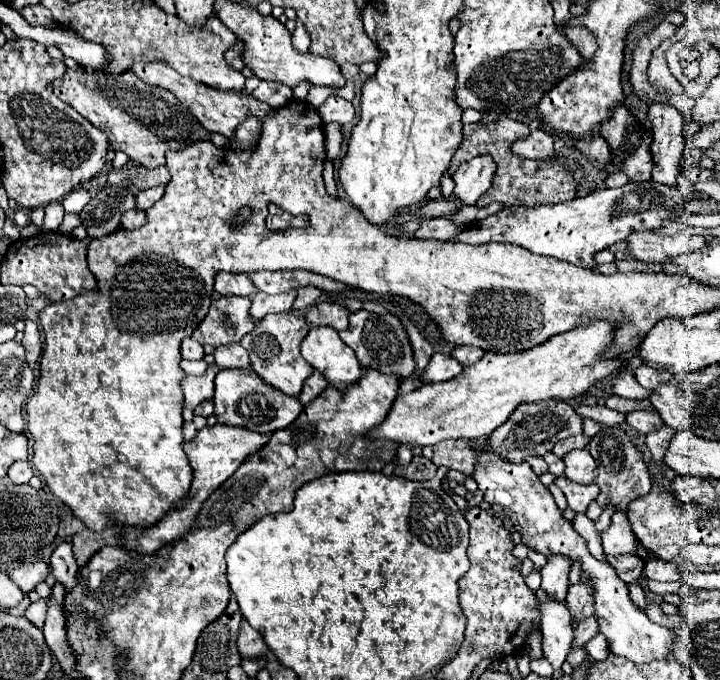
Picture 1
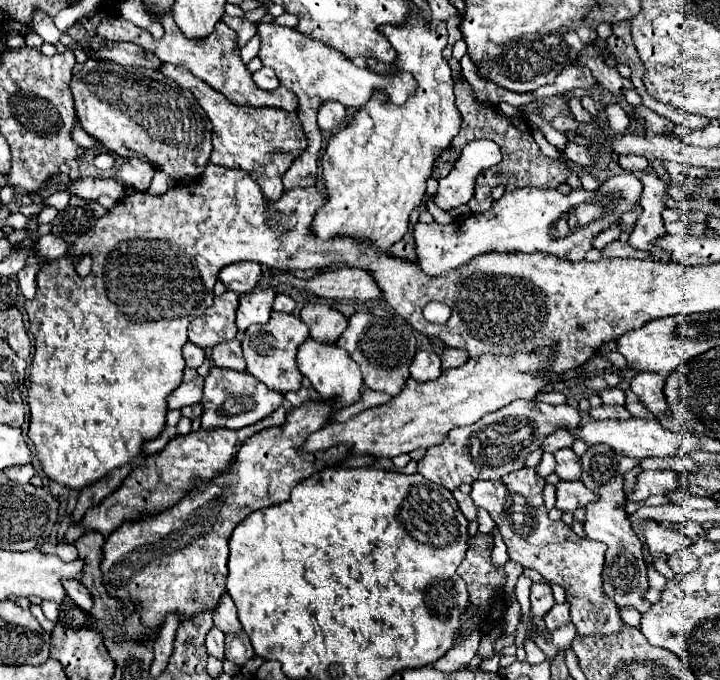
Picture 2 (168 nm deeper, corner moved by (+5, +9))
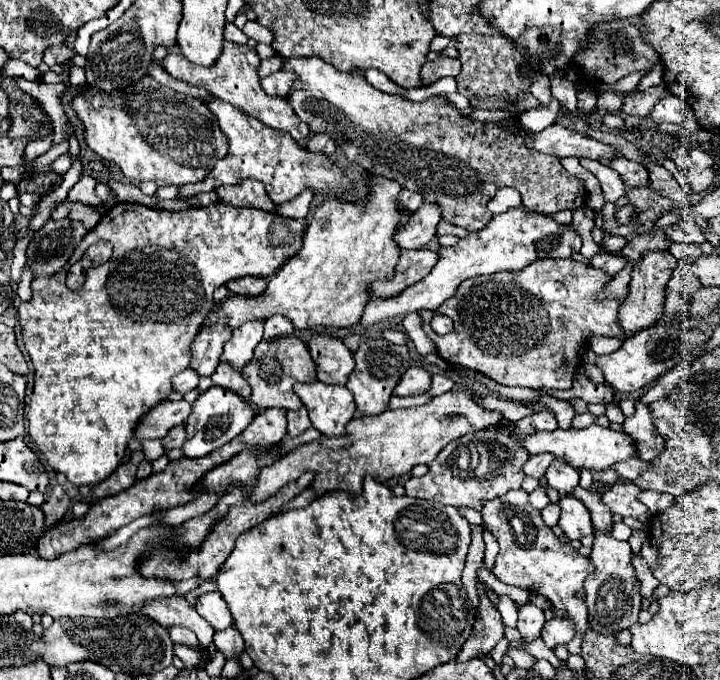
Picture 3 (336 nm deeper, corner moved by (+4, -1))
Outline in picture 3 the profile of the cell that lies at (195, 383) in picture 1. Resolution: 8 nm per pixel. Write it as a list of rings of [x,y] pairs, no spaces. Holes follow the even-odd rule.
[[[185,400],[161,402],[161,404],[153,406],[149,410],[149,414],[141,416],[141,420],[137,422],[137,426],[133,430],[133,438],[137,442],[143,442],[147,438],[151,438],[151,440],[163,438],[171,428],[185,422],[185,418],[189,416],[189,410],[191,410],[191,404]]]

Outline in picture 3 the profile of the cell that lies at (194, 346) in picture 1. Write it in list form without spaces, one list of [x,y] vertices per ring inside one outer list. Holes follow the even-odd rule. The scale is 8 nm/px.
[[[187,368],[181,374],[173,376],[173,390],[179,394],[187,394],[189,390],[193,390],[197,386],[197,382],[199,382],[199,378],[197,378],[197,374],[193,374],[193,368]]]

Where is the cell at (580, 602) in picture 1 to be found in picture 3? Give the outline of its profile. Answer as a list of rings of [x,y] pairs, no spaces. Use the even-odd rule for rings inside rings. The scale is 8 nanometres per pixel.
[[[553,618],[549,622],[545,622],[543,626],[543,632],[541,632],[541,638],[545,642],[547,648],[555,648],[557,644],[567,644],[571,642],[575,636],[575,626],[573,622],[569,620],[559,620],[559,618]]]

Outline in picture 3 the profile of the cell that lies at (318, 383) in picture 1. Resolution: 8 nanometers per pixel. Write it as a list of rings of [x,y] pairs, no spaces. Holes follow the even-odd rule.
[[[301,408],[299,412],[287,412],[287,434],[289,436],[299,436],[309,426],[311,426],[311,422],[307,418],[307,410],[305,408]]]

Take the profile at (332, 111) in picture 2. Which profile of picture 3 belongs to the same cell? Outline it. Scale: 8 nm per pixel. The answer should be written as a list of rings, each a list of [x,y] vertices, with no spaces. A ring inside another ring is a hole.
[[[313,134],[311,140],[305,144],[305,148],[309,152],[313,152],[313,154],[325,154],[325,156],[329,156],[329,154],[335,152],[337,146],[335,146],[335,142],[329,136],[325,136],[325,134]]]

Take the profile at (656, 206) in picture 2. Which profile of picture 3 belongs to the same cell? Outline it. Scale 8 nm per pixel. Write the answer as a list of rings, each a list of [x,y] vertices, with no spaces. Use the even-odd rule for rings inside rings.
[[[665,250],[645,254],[645,258],[641,258],[641,262],[633,268],[629,298],[623,302],[623,306],[619,308],[619,314],[617,314],[617,322],[619,322],[619,328],[625,332],[625,338],[629,338],[645,328],[651,328],[655,322],[659,322],[663,318],[663,292],[665,292],[665,286],[671,278],[673,270],[675,270],[675,256]]]

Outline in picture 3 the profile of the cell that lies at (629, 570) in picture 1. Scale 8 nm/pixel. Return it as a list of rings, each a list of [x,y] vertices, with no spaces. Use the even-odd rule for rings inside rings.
[[[583,488],[573,490],[573,496],[579,498],[587,510],[591,512],[593,526],[599,528],[595,542],[593,542],[593,552],[589,560],[593,562],[595,570],[585,578],[585,604],[589,612],[589,626],[591,630],[597,630],[599,634],[613,636],[619,630],[625,630],[637,622],[637,614],[641,610],[641,594],[639,594],[639,580],[635,578],[633,566],[631,566],[631,546],[629,542],[619,542],[613,536],[605,534],[605,528],[611,526],[611,516],[605,506],[601,506],[601,494],[591,494]]]

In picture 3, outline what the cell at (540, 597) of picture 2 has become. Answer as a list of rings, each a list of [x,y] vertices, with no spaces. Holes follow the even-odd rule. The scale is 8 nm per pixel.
[[[527,604],[527,606],[521,606],[519,608],[519,620],[517,620],[517,630],[521,632],[523,636],[523,644],[539,638],[541,634],[541,628],[545,624],[545,618],[543,618],[543,610],[533,606],[533,604]]]

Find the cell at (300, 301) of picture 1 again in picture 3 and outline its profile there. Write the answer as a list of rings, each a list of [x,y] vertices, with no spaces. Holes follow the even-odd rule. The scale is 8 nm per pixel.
[[[269,318],[269,322],[265,322],[265,330],[263,330],[263,340],[265,342],[275,342],[279,338],[285,336],[293,336],[293,326],[289,326],[289,322],[285,322],[285,318]]]

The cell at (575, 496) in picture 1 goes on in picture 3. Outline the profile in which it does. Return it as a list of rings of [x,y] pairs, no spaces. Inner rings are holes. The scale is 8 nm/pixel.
[[[565,496],[559,500],[559,506],[561,506],[561,518],[557,524],[569,540],[581,540],[583,536],[589,536],[593,532],[591,514],[581,500]]]

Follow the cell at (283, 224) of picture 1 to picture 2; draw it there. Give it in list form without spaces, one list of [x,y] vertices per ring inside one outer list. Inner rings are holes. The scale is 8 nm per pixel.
[[[164,64],[162,74],[178,82],[182,88],[188,88],[198,104],[206,110],[210,122],[214,124],[214,150],[210,162],[226,166],[226,168],[240,168],[252,172],[266,196],[268,202],[278,202],[282,198],[282,174],[290,168],[290,164],[304,152],[306,136],[300,128],[300,120],[294,112],[284,112],[280,108],[250,108],[250,106],[236,106],[224,98],[224,94],[216,92],[196,76],[192,76],[186,68]]]

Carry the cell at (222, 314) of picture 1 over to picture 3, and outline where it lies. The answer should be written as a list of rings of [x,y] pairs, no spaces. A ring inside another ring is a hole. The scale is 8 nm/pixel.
[[[219,322],[217,326],[211,328],[201,328],[197,338],[193,340],[191,346],[191,368],[197,370],[199,376],[211,376],[215,368],[219,366],[219,356],[221,356],[221,346],[231,338],[229,328],[225,322]]]

